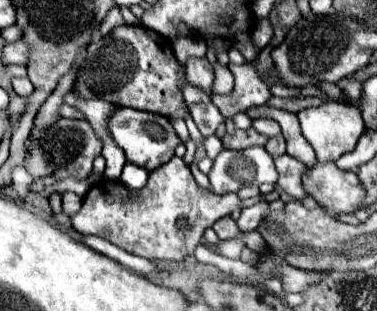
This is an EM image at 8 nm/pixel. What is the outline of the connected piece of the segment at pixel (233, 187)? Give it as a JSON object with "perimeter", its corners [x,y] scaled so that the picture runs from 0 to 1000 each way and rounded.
{"perimeter":[[[660,473],[645,486],[592,479],[554,556],[560,608],[581,627],[634,614],[650,595],[692,595],[735,582],[735,543],[703,473]]]}

